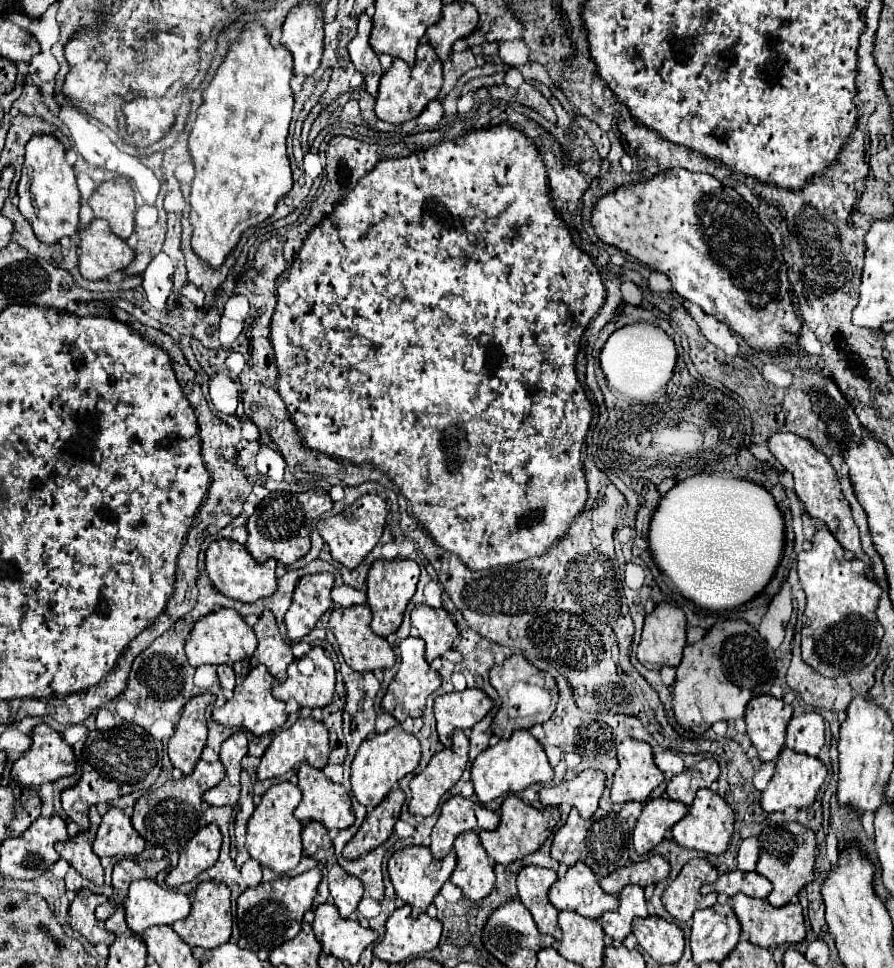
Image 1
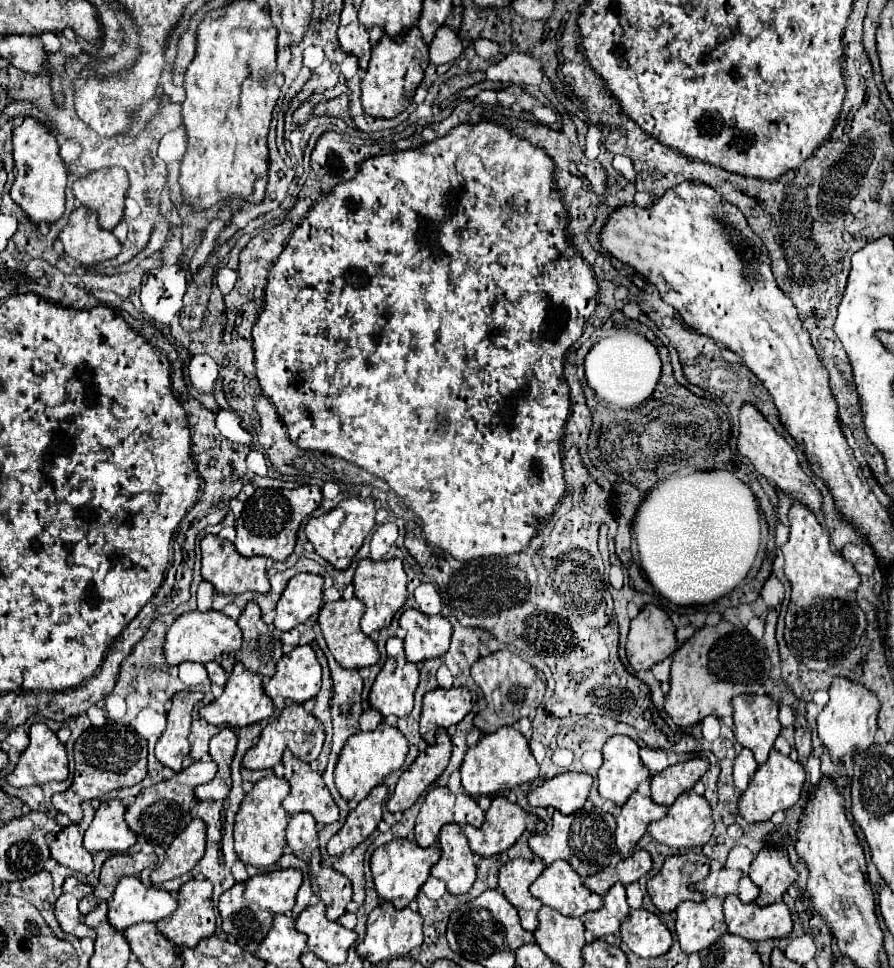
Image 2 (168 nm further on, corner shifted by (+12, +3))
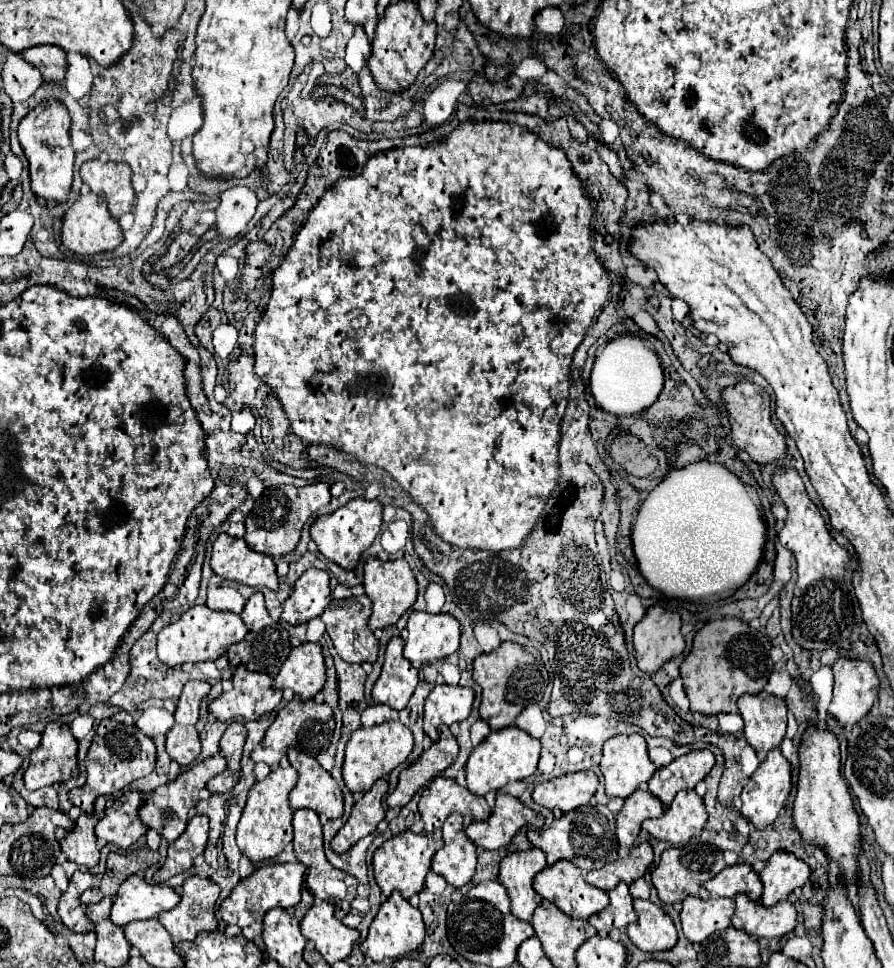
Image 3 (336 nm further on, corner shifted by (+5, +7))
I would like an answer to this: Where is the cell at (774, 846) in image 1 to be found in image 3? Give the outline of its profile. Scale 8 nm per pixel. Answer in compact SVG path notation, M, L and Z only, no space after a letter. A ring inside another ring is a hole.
M776 852L766 862L760 878L764 884L762 904L774 906L780 900L788 900L792 890L804 886L810 876L808 864L790 852Z

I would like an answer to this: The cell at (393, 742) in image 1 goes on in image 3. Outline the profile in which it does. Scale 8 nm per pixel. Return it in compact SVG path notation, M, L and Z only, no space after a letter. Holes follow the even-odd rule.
M382 722L370 728L358 728L346 744L346 760L342 766L342 778L350 792L366 792L378 778L386 778L398 764L402 764L414 746L412 732L402 722Z

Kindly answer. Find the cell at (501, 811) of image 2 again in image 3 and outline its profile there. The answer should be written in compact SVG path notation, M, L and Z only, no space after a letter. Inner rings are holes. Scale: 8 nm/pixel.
M498 792L496 806L490 818L482 822L472 822L464 832L478 848L498 850L506 846L522 826L542 828L544 816L524 806L518 798L506 792Z

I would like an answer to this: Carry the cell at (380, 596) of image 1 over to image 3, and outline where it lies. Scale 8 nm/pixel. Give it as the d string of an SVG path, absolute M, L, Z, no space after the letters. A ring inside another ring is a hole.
M368 558L364 562L364 588L366 588L366 596L374 604L374 612L368 622L370 630L378 630L378 628L396 624L398 618L406 610L412 608L412 604L416 602L416 596L418 596L418 584L416 584L414 572L410 570L410 566L404 558L396 558L396 560L388 560L388 562L382 562L380 558Z

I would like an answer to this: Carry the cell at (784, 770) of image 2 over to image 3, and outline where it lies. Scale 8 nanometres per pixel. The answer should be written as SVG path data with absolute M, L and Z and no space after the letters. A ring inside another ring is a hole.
M774 748L768 752L766 760L758 766L758 770L750 776L748 784L744 786L742 790L742 808L740 808L740 814L750 820L756 828L766 828L770 826L776 818L778 818L778 812L784 808L786 804L786 798L790 796L790 790L792 790L792 776L790 776L790 762L782 756L780 748Z

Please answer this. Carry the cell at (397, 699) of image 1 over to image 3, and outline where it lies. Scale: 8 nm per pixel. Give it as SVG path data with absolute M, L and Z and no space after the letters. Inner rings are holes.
M394 636L386 648L382 674L372 688L372 700L402 710L418 684L418 670L402 656L404 640Z

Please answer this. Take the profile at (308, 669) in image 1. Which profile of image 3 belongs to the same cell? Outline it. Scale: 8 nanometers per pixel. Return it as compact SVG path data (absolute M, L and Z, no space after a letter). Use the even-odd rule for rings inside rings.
M300 644L292 648L286 662L282 664L278 676L274 678L274 686L284 690L294 690L302 700L312 700L324 688L324 658L320 644Z

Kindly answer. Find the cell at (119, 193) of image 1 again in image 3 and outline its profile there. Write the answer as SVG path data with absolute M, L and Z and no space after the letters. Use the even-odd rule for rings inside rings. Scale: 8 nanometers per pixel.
M88 160L80 168L80 176L88 188L108 200L108 210L114 218L130 212L134 206L132 170L124 162Z

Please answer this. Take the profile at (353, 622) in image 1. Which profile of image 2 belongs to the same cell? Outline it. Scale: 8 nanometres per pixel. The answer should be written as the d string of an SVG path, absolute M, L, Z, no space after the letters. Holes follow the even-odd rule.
M357 598L351 600L337 600L337 602L329 602L323 604L323 608L319 610L319 626L323 632L323 638L327 642L329 652L333 654L333 658L345 666L345 668L363 668L363 666L373 666L379 662L379 650L375 646L375 642L365 636L359 628L359 620L363 616L363 604Z

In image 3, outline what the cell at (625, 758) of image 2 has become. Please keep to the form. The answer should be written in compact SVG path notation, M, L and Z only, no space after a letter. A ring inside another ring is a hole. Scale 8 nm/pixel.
M620 734L604 744L600 770L606 782L606 796L626 798L652 778L656 766L648 758L646 740L640 734Z

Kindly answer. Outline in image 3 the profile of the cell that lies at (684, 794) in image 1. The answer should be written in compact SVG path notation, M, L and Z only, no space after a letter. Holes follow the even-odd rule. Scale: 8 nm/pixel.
M696 750L688 752L676 760L672 760L668 766L654 772L654 776L648 780L648 790L662 802L670 804L680 790L694 788L700 780L708 776L708 772L714 766L714 754L710 750Z

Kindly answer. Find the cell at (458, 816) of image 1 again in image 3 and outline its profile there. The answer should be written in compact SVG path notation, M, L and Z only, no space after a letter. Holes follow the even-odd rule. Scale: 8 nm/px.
M434 778L432 784L428 784L422 794L420 794L420 802L418 802L418 810L422 814L422 822L424 822L424 832L426 834L432 834L434 830L442 828L444 820L452 814L452 812L458 812L462 816L470 816L474 820L486 820L490 816L490 806L486 804L484 798L478 798L476 794L472 794L468 788L462 788L456 784L456 780L452 778Z

